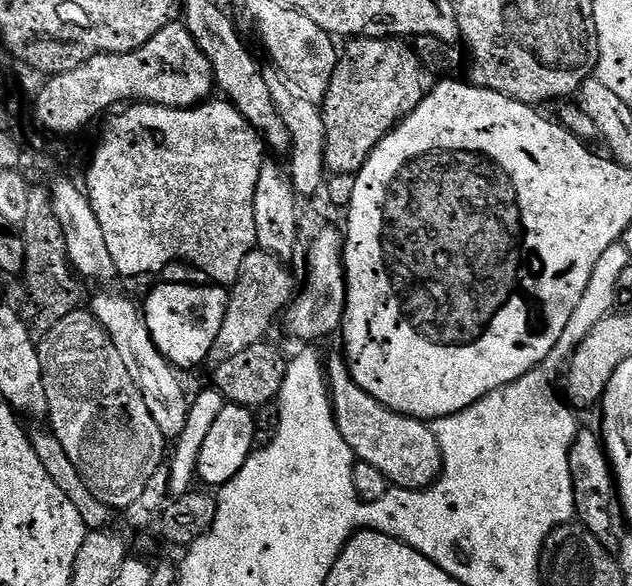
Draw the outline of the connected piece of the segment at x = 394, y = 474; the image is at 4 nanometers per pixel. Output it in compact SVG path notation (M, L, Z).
M328 357L325 373L335 423L356 459L373 464L373 468L381 471L392 487L400 490L425 490L432 486L443 472L443 457L430 425L424 419L398 414L373 400L373 396L353 380L342 357Z

